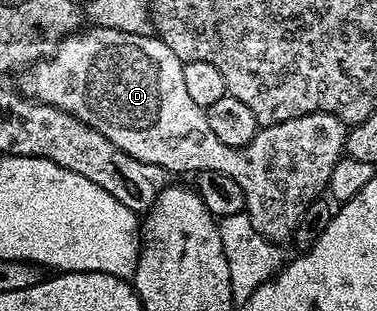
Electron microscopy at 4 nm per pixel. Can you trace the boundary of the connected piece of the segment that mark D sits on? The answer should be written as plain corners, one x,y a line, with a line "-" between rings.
91,25
62,39
59,47
47,58
22,68
17,75
17,90
28,99
53,105
85,121
85,125
97,129
101,137
113,141
117,149
129,153
129,157
137,157
137,161
161,165
169,173
212,171
233,177
233,181
241,185
241,193
245,193
245,212
251,218
254,229
272,241
290,240
297,229
297,221
305,217
305,209
309,209
311,202
327,191
333,165
344,158
348,128
336,115
318,111
259,129
243,147
230,147
219,140
209,127
205,108
189,97
183,66
173,49
154,34
134,35

